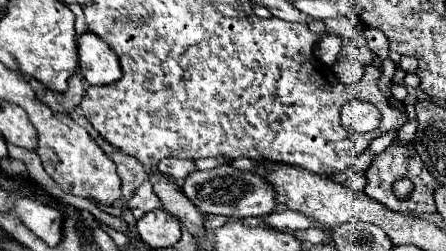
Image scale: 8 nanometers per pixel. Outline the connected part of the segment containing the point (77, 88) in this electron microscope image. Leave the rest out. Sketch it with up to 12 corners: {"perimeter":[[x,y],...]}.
{"perimeter":[[74,74],[66,92],[30,80],[36,96],[54,112],[70,114],[84,98],[82,76]]}

